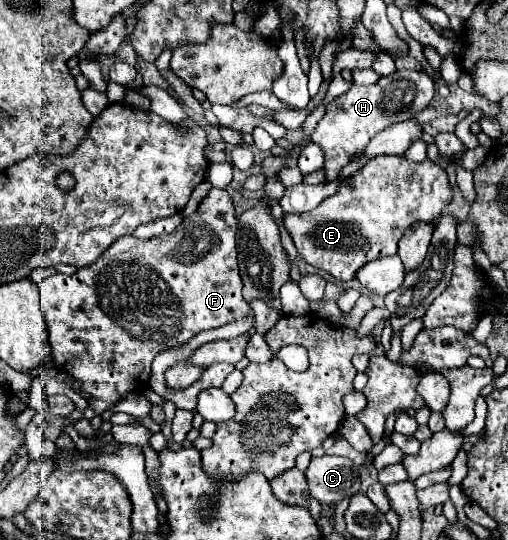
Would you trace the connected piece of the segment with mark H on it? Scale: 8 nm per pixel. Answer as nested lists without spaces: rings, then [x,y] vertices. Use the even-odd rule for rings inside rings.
[[[396,71],[388,77],[382,77],[376,85],[362,87],[354,83],[350,91],[336,97],[326,107],[328,111],[324,119],[312,131],[312,141],[318,143],[326,155],[326,161],[324,161],[326,183],[334,181],[340,169],[348,165],[352,157],[356,157],[356,153],[362,153],[364,145],[368,145],[368,141],[376,133],[384,131],[386,127],[394,123],[408,121],[416,113],[420,113],[424,107],[428,107],[434,93],[436,93],[434,81],[424,71]]]

